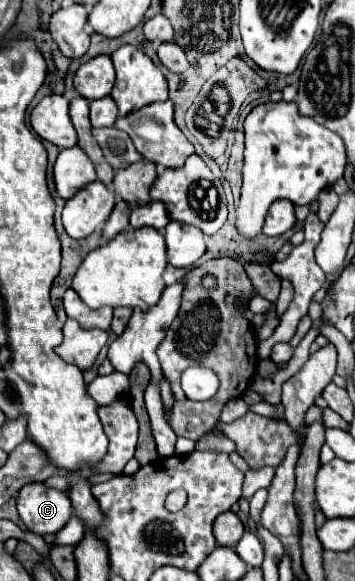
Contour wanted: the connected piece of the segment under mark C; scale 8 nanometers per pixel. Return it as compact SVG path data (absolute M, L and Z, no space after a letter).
M33 482L21 488L17 510L25 526L41 536L59 532L73 516L69 496L55 488L47 488L43 482Z

